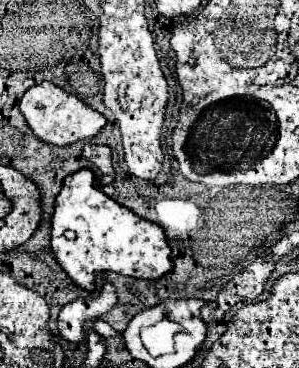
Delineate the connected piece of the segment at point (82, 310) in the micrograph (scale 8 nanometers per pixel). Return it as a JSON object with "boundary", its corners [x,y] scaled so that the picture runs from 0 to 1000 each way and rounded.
{"boundary":[[[358,766],[324,810],[258,810],[251,821],[211,832],[211,842],[197,853],[197,870],[191,870],[204,913],[231,929],[278,929],[291,918],[284,880],[298,870],[338,864],[385,826],[391,826],[385,777],[371,772],[371,804],[365,804],[365,766]]]}

